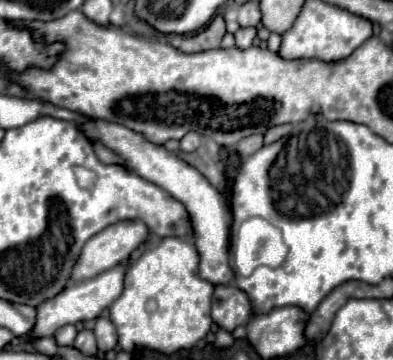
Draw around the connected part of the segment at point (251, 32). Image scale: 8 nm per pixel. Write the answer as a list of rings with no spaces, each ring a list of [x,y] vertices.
[[[254,27],[238,29],[238,31],[234,33],[234,37],[236,37],[236,47],[238,47],[238,49],[248,49],[248,47],[252,45],[254,37],[256,37],[256,29],[254,29]]]

